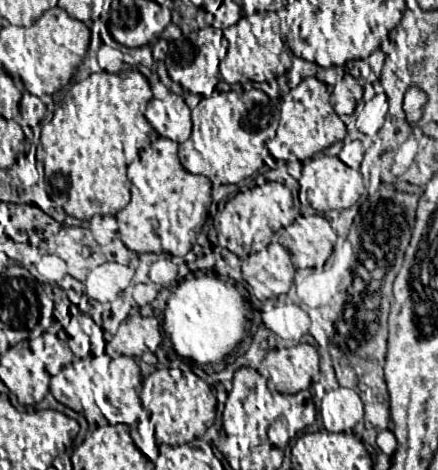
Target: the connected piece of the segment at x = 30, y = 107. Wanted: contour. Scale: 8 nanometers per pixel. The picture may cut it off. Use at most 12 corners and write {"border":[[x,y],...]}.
{"border":[[25,91],[20,101],[24,123],[33,128],[45,116],[40,98]]}

